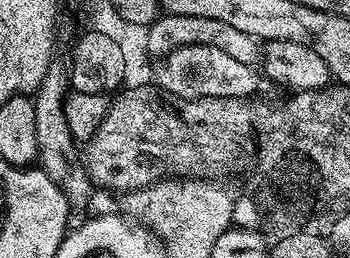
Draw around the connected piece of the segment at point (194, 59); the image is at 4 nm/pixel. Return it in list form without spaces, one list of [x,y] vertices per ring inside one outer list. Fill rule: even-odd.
[[[186,46],[169,52],[158,63],[154,85],[161,90],[170,90],[179,98],[250,98],[256,93],[261,74],[255,66],[241,64],[216,46]]]

